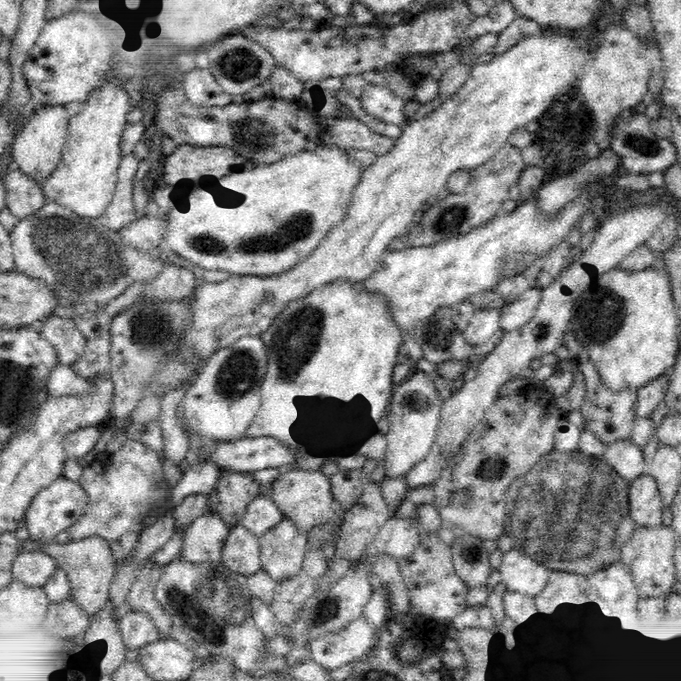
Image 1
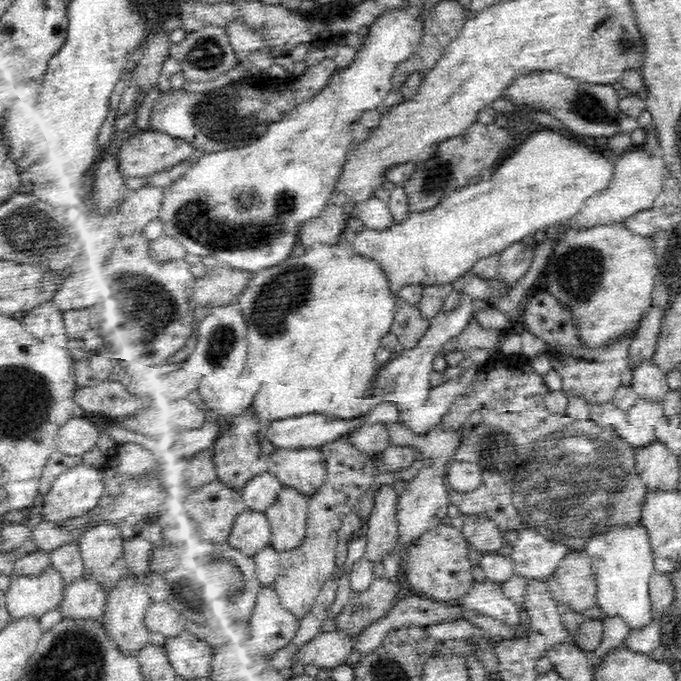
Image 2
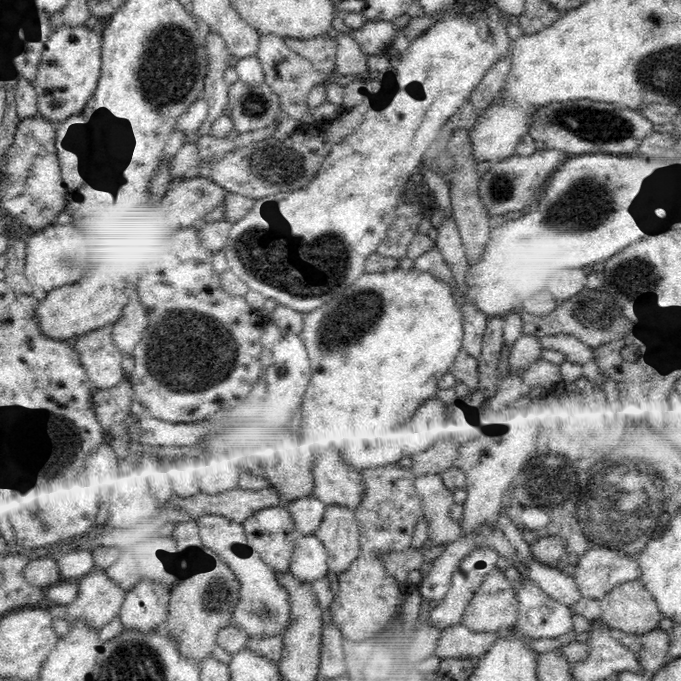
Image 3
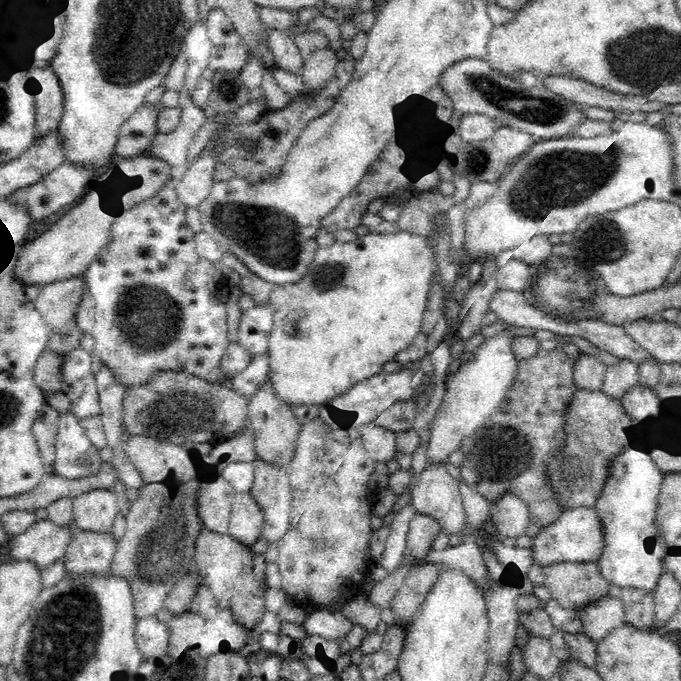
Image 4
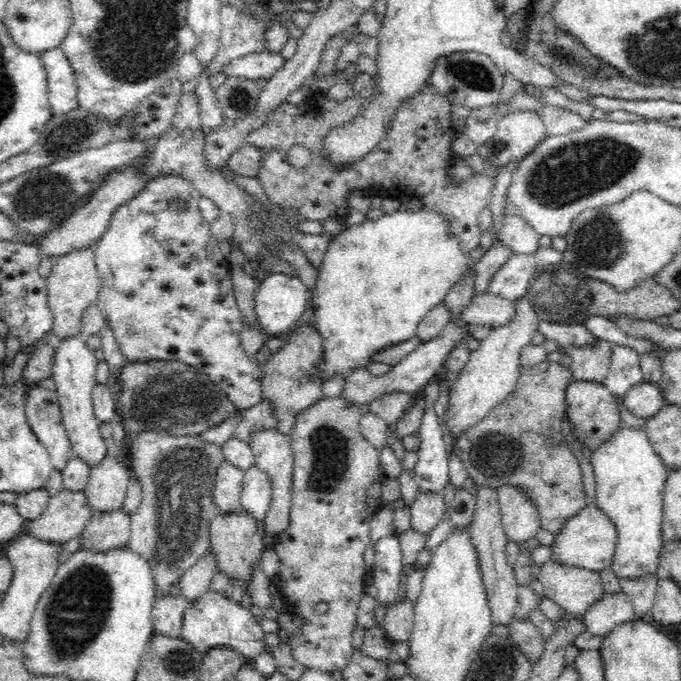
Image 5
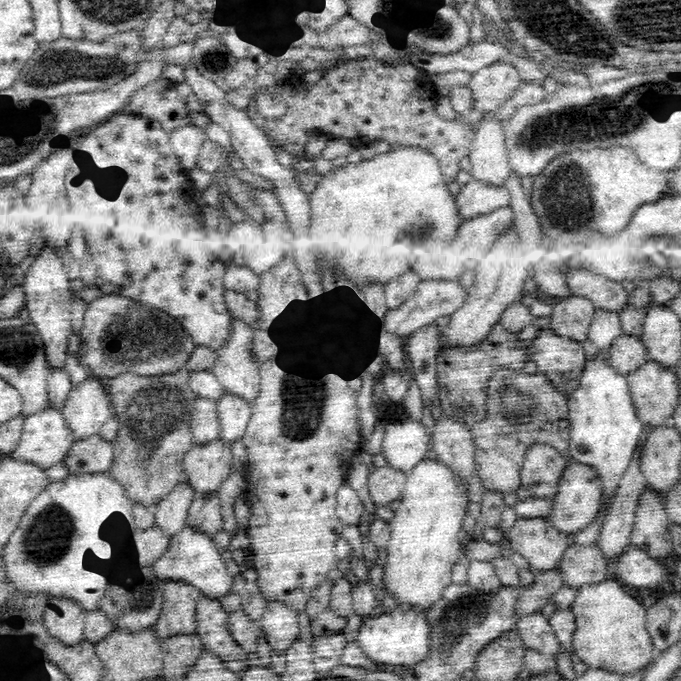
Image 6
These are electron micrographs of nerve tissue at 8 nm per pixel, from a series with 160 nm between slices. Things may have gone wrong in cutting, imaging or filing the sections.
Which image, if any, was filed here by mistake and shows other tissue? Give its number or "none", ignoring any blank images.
none

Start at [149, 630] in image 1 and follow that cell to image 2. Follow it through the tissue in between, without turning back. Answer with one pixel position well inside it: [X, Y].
[162, 618]

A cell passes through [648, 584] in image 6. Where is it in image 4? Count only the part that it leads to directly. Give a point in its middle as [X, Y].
[669, 595]

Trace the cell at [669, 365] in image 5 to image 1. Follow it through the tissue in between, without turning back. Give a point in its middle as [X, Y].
[667, 467]

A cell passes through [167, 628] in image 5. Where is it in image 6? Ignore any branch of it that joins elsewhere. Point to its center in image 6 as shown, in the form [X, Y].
[146, 547]

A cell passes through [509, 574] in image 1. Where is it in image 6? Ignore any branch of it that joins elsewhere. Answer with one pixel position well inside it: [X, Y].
[580, 496]

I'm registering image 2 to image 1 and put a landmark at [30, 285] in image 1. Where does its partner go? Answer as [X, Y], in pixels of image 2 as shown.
[8, 284]

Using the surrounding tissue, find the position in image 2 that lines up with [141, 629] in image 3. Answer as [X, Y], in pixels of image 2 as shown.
[92, 599]

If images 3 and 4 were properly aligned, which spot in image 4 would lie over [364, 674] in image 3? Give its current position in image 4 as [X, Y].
[303, 639]

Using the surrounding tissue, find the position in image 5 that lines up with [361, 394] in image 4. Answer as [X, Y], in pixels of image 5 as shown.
[366, 388]

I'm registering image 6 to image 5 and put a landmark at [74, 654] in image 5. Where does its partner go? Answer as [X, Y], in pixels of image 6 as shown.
[36, 593]

